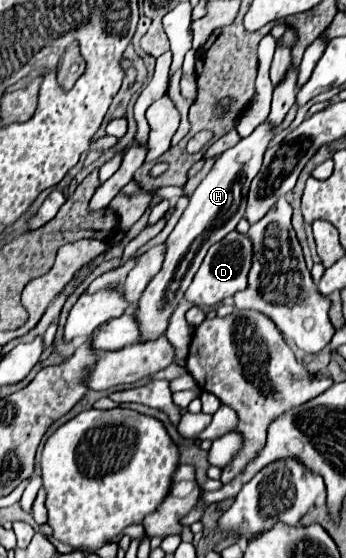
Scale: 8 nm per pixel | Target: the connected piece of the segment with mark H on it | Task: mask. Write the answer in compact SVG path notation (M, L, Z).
M266 121L260 123L248 137L240 139L238 145L230 147L216 159L212 171L192 193L190 205L182 213L174 231L168 235L168 249L164 251L162 271L152 279L152 283L144 291L138 311L136 311L136 319L140 321L144 341L158 339L160 335L164 335L168 319L170 319L172 311L176 309L176 305L180 303L184 291L188 289L208 247L214 245L216 241L222 241L232 229L236 229L238 221L244 215L244 197L248 197L250 183L256 177L256 173L260 171L262 155L272 137L274 137L272 125L268 125Z

